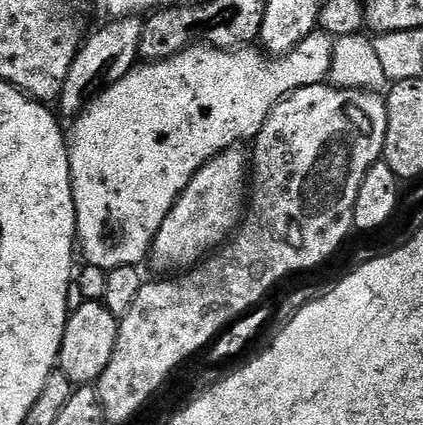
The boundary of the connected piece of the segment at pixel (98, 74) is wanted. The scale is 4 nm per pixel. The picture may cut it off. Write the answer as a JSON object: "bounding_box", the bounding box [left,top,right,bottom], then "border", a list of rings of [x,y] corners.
{"bounding_box":[60,16,144,119],"border":[[[141,16],[121,17],[109,20],[99,33],[85,38],[82,48],[72,63],[72,71],[68,71],[68,79],[64,83],[64,91],[60,98],[61,116],[69,119],[77,118],[86,108],[88,102],[97,97],[106,86],[124,79],[139,64],[140,41],[144,21]]]}

